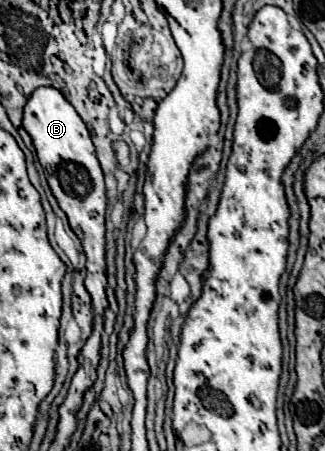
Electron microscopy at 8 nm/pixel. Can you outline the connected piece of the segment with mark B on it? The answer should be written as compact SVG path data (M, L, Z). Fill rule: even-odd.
M39 86L29 96L29 102L23 110L23 128L33 140L37 150L37 158L45 170L49 188L57 198L57 204L67 214L71 230L83 244L83 252L87 256L87 276L85 288L91 294L93 302L93 330L83 346L83 354L95 354L99 362L101 348L101 332L103 332L103 310L107 306L105 300L105 182L99 160L95 156L95 146L91 142L89 130L77 110L65 100L65 96L53 86Z

